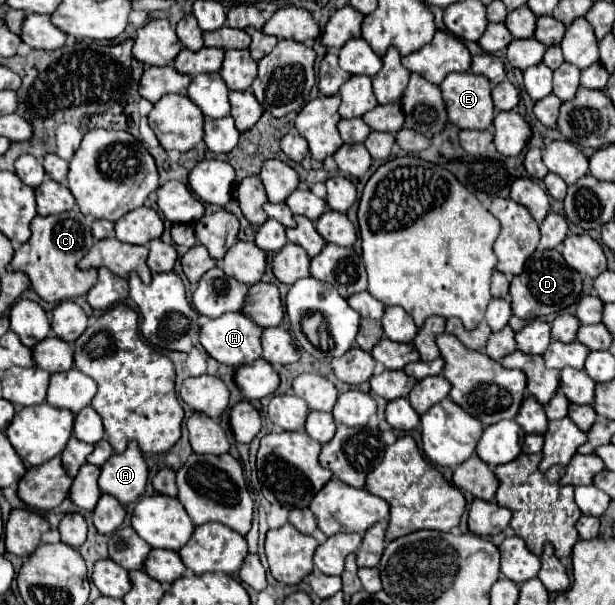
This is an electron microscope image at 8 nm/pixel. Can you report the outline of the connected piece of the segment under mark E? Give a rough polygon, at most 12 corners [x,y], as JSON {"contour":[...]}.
{"contour":[[450,73],[440,85],[448,121],[490,129],[490,83]]}

